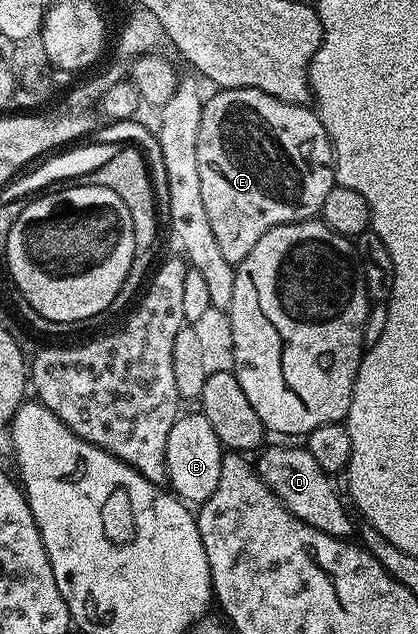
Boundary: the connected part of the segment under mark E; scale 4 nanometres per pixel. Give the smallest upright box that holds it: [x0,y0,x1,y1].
[197,88,337,266]

